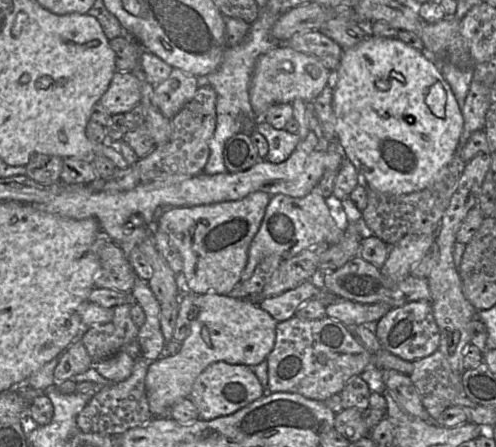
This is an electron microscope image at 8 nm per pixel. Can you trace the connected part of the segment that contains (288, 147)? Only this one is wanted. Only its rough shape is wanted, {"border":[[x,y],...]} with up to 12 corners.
{"border":[[257,119],[255,131],[268,142],[264,158],[285,161],[299,143],[298,133]]}

